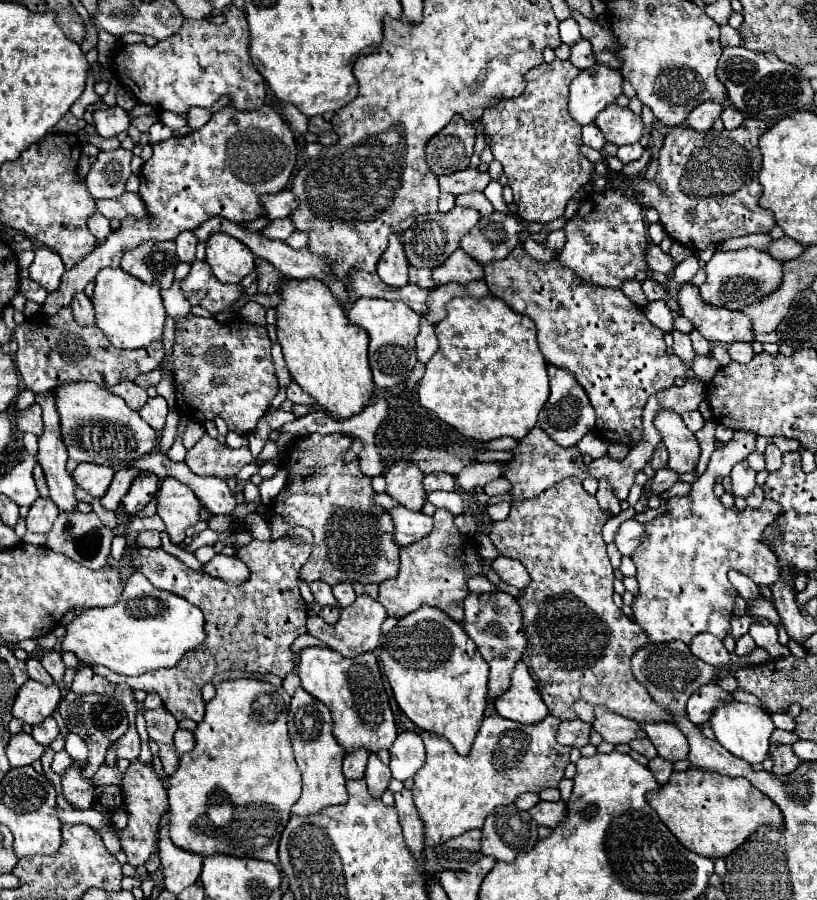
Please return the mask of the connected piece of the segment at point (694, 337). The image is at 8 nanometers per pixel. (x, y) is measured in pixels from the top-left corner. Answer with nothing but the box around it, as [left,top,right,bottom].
[689,330,711,356]

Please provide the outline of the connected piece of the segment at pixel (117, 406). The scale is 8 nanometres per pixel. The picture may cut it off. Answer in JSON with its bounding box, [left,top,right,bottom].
[53,382,157,470]

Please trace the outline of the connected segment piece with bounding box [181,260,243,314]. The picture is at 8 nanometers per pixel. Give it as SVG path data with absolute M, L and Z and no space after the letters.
M195 260L191 264L191 272L181 282L181 292L191 302L191 306L207 308L213 314L229 312L231 304L235 304L243 292L241 286L233 284L221 284L207 262Z

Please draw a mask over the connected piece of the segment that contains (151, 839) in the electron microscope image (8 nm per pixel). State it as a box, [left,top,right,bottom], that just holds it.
[121,760,167,868]

